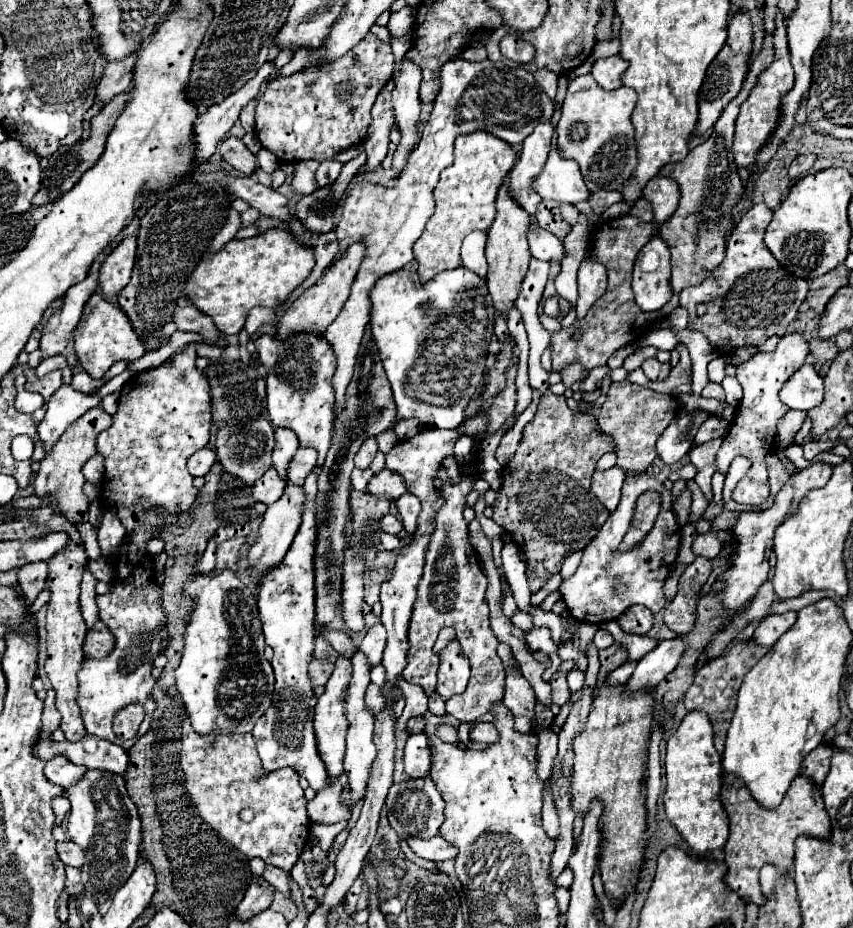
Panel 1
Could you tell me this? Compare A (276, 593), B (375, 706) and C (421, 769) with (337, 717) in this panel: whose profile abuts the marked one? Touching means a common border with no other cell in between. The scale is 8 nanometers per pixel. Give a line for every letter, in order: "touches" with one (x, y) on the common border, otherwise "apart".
A: touches (317, 742)
B: apart
C: apart

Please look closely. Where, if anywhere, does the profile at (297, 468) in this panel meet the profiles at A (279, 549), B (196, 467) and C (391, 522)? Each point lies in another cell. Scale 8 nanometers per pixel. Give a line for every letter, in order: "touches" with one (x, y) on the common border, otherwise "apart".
A: touches (294, 483)
B: apart
C: apart

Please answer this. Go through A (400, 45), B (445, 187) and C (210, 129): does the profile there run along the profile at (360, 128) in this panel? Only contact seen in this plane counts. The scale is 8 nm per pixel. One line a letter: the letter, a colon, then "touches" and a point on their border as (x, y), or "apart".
A: touches (393, 60)
B: apart
C: touches (266, 83)

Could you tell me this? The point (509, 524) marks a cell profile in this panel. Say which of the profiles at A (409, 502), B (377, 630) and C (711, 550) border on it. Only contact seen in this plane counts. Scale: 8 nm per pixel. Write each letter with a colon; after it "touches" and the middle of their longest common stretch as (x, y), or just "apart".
A: apart
B: apart
C: apart

